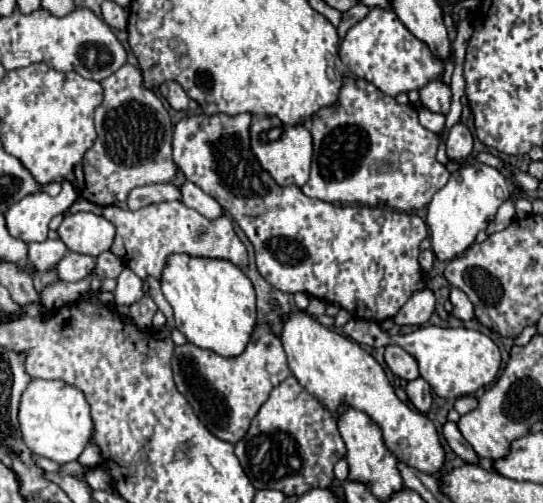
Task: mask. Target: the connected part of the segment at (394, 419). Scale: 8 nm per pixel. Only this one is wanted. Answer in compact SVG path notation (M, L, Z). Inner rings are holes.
M292 311L284 317L280 341L286 351L292 375L308 393L312 393L320 403L324 403L326 409L338 415L340 411L344 411L344 399L346 405L364 411L366 415L370 415L372 421L380 425L384 441L394 457L430 475L442 467L444 449L440 445L434 423L426 415L412 411L406 403L402 403L396 397L392 385L386 379L384 369L372 355L360 349L358 343L352 343L344 335L320 325L306 311ZM400 439L406 439L408 445L400 447Z

